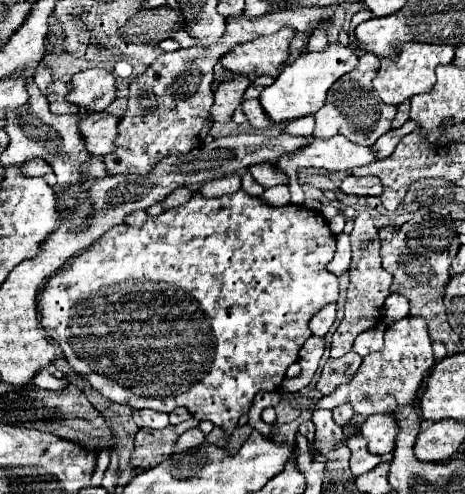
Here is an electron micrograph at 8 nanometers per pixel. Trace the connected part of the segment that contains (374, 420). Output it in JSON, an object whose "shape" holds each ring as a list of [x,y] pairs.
{"shape":[[[374,414],[366,418],[360,434],[366,438],[366,448],[370,454],[390,454],[394,450],[396,422],[390,414]]]}

